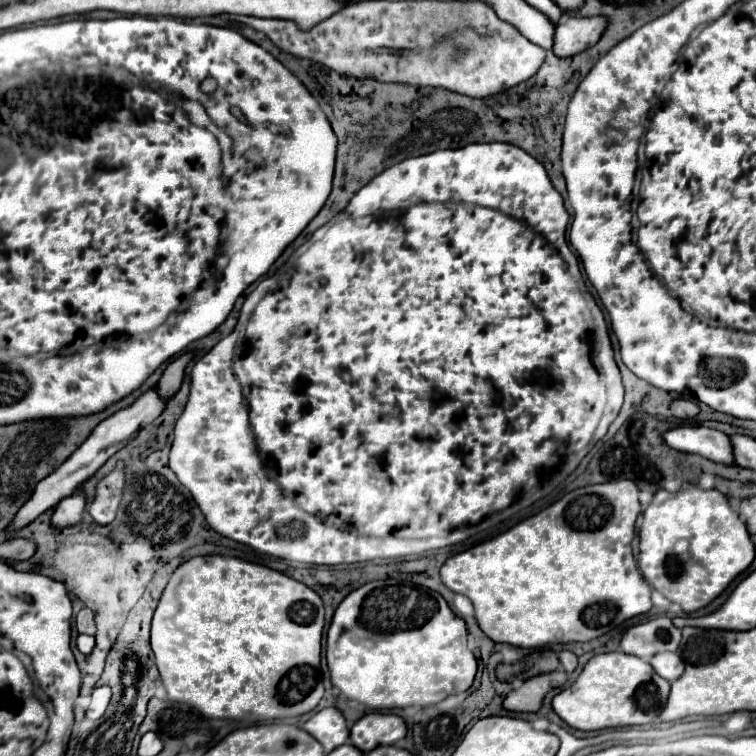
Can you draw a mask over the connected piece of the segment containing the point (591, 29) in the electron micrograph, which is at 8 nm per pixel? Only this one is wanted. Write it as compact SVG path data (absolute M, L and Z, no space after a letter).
M568 16L560 20L556 26L556 42L552 52L558 58L570 58L586 48L594 46L604 30L604 18L584 18L584 16Z

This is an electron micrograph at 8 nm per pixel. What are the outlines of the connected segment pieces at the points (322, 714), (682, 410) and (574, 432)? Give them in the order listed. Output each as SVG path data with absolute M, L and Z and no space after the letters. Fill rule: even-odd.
M322 708L304 724L304 730L324 746L326 754L346 744L350 734L346 720L338 708Z
M674 400L672 402L672 414L680 420L694 418L694 416L698 416L698 412L700 412L700 406L696 402L690 402L690 400Z
M468 144L454 150L448 148L416 158L406 158L404 162L380 172L376 178L372 178L372 182L362 186L343 211L315 231L308 242L290 256L290 260L276 273L277 282L266 278L258 284L246 297L234 332L222 338L192 368L190 398L174 426L170 468L178 476L178 480L190 490L192 498L206 516L208 526L218 534L246 544L262 554L294 562L334 566L420 554L424 550L454 545L480 531L495 527L510 518L510 514L540 500L540 486L528 486L528 490L522 490L524 482L532 474L556 468L570 450L578 454L570 454L566 462L581 462L606 435L620 412L625 394L620 370L614 359L608 326L585 285L578 268L578 260L566 242L566 224L568 212L564 208L562 196L554 190L544 166L514 144ZM406 268L414 268L414 276L410 276L412 282L406 282Z

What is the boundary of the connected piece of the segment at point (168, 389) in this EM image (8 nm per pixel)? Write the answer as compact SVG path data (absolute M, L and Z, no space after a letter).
M184 354L184 356L180 356L178 360L174 360L166 370L164 370L164 374L162 374L162 378L160 378L160 382L158 382L158 396L162 398L162 400L170 400L176 392L178 392L178 388L180 388L180 384L182 384L182 376L184 376L184 368L186 368L186 364L190 362L190 358L192 358L192 354Z

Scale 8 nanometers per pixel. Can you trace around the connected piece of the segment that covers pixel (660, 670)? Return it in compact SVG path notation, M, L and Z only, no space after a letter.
M676 652L652 656L650 666L656 670L656 674L660 674L662 678L666 678L670 682L680 678L680 674L684 672L684 662L682 662L682 658Z

